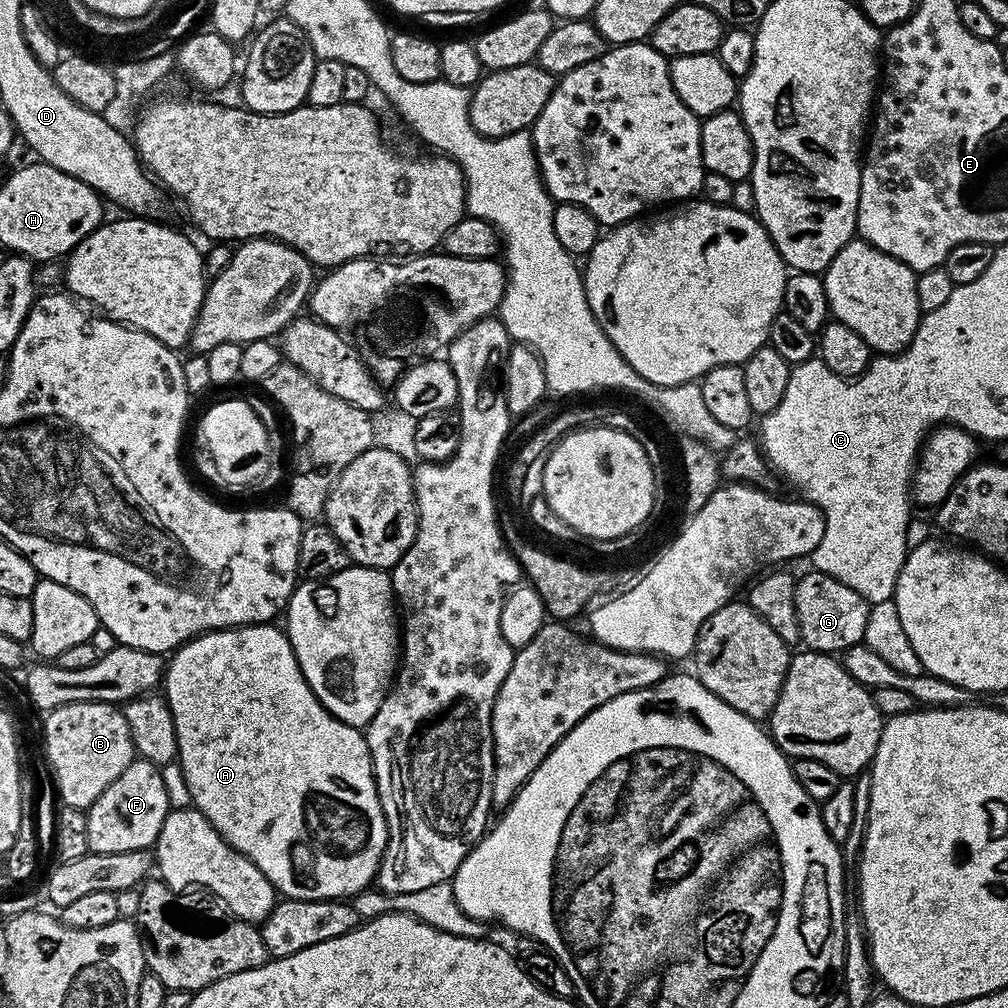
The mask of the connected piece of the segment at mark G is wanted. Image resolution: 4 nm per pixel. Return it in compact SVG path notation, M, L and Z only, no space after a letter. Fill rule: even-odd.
M808 570L796 582L794 610L798 614L798 630L805 649L813 652L842 654L850 646L861 643L866 634L869 603L850 586L830 578L824 572Z

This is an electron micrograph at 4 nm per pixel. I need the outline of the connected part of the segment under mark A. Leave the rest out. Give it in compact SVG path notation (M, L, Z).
M269 622L266 624L248 624L244 628L223 628L217 632L204 632L201 636L196 636L192 640L186 641L183 646L177 648L171 653L170 659L166 664L166 671L162 677L162 695L168 701L168 709L172 715L172 725L176 731L176 751L178 753L178 765L184 771L184 784L188 787L188 792L192 795L191 803L194 805L197 812L207 818L214 830L218 830L218 834L222 834L222 838L231 848L238 850L246 858L250 858L250 862L254 862L254 866L258 866L258 870L262 870L264 877L270 881L273 888L281 897L290 900L343 900L351 898L358 893L365 891L375 881L376 874L380 870L380 864L386 859L384 852L388 848L388 820L384 817L384 804L380 801L380 792L376 789L376 772L374 767L374 753L369 750L368 742L365 733L358 728L351 728L350 725L344 724L337 720L336 717L325 710L320 705L320 699L312 692L312 687L306 682L306 678L302 674L302 670L298 666L298 658L292 649L292 643L288 641L287 635L283 631L276 629L275 623Z

